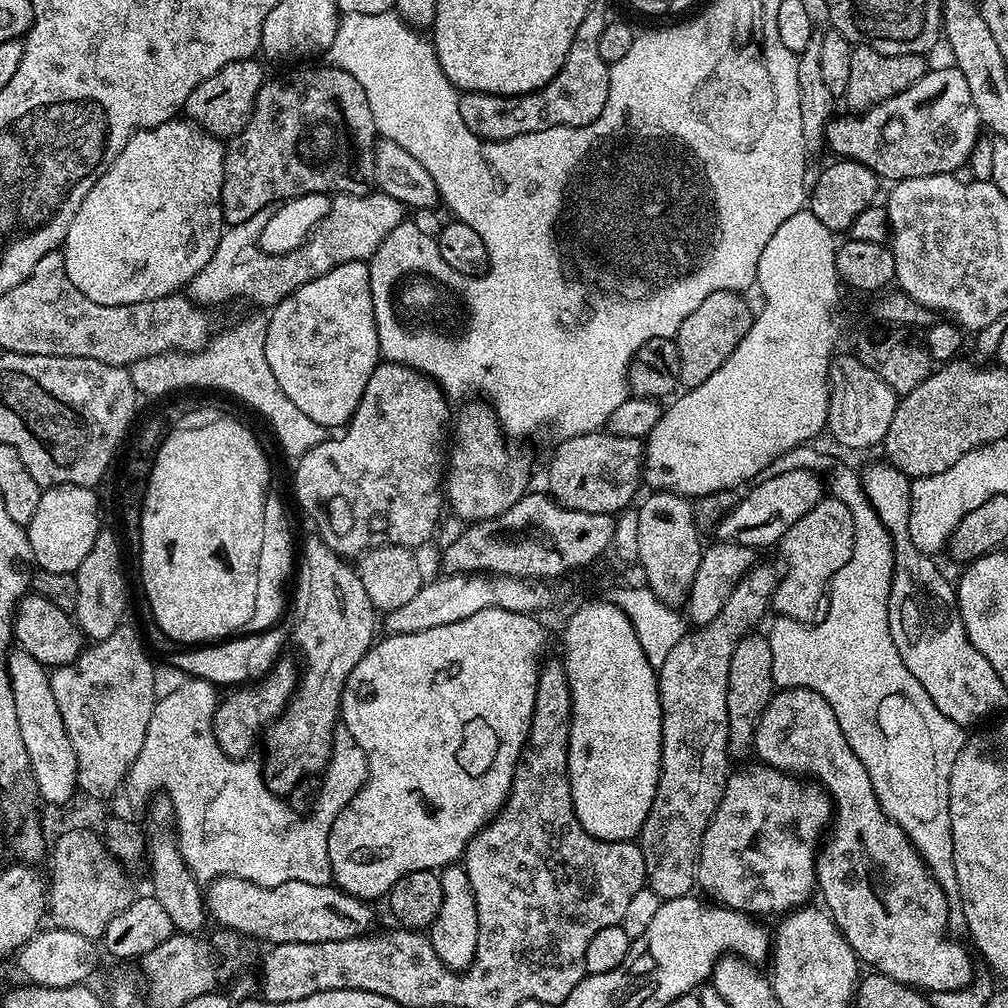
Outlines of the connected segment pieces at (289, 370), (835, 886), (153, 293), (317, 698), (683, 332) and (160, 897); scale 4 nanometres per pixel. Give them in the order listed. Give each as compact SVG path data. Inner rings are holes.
M359 260L334 266L330 274L322 274L322 278L314 278L314 282L306 282L306 286L294 290L294 294L275 305L271 312L272 316L267 317L266 362L270 362L282 394L286 394L306 418L318 422L325 430L343 429L352 419L370 376L382 360L367 263Z
M809 688L777 691L760 716L752 746L759 763L797 778L811 778L834 801L834 819L816 858L816 886L819 895L824 895L823 907L855 950L857 959L873 971L932 994L967 987L974 978L972 958L958 941L951 940L948 899L928 873L916 847L908 841L908 835L882 810L870 774L866 766L862 766L858 754L850 750L850 742L846 742L830 702Z
M177 118L168 120L165 124L159 124L153 128L144 128L141 132L136 132L126 146L122 146L122 154L114 158L110 170L90 186L90 194L82 198L82 206L78 206L78 214L70 222L70 230L66 234L62 251L66 262L66 274L70 274L70 282L90 298L90 302L98 302L102 306L122 306L123 304L133 304L143 300L153 300L179 293L210 262L214 250L218 246L220 236L226 227L224 215L222 214L222 182L224 181L224 149L225 145L217 137L211 136L209 132L198 127L187 118Z
M312 534L311 536L312 537L305 542L304 549L299 549L298 567L294 572L294 584L296 582L296 628L294 624L294 644L296 640L297 646L300 647L301 654L304 655L304 664L302 660L302 671L300 672L300 683L298 685L298 691L296 695L293 696L292 703L288 705L283 717L275 720L273 724L268 725L266 729L266 740L268 736L268 753L265 754L264 760L262 759L264 784L275 796L281 798L288 798L288 795L290 795L291 792L307 778L307 776L312 776L315 772L316 775L323 773L324 769L327 767L332 754L332 740L338 735L338 725L342 720L340 703L342 702L346 680L350 678L354 666L358 666L358 662L362 662L364 655L372 649L372 645L378 636L378 633L376 633L376 628L378 632L378 610L370 602L370 594L366 594L366 586L362 586L362 578L360 577L359 571L357 571L347 559L331 549L318 535Z
M718 290L710 294L710 298L705 298L698 310L694 310L694 314L690 314L690 318L686 318L686 322L682 322L682 326L676 331L674 339L680 359L679 383L685 389L706 382L706 378L710 378L710 374L714 374L714 370L718 370L718 366L722 366L722 362L726 362L726 358L734 354L738 342L742 342L742 338L750 330L754 308L744 298L739 292Z
M162 798L156 799L151 801L152 820L156 825L153 826L152 833L149 831L146 836L146 865L148 864L148 872L152 875L150 894L167 911L176 932L196 934L206 921L206 896L201 881L186 866L176 842L176 833L169 827L174 820L172 804Z

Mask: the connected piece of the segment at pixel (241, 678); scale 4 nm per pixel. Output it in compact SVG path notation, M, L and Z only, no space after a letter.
M272 628L176 651L180 652L174 653L168 660L172 667L184 672L187 677L210 681L217 686L240 686L260 679L271 671L281 655L276 648L276 632Z

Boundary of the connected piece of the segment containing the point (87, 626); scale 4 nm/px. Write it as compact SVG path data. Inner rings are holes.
M102 530L98 538L94 538L94 546L90 554L78 566L75 572L75 578L78 582L78 606L74 613L74 619L80 625L80 631L84 633L89 641L105 640L114 634L114 630L121 627L124 611L128 608L128 584L124 581L124 560L120 557L120 544L116 541L116 536L108 530Z

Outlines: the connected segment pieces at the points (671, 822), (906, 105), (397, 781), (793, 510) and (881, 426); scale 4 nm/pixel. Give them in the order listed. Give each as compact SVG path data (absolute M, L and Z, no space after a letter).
M753 563L744 579L734 586L730 598L718 610L718 614L709 624L697 627L696 632L689 631L680 639L678 646L670 650L666 662L658 670L660 682L660 705L662 706L662 754L660 755L660 777L650 814L642 826L638 843L644 859L644 879L647 887L660 896L661 901L673 900L689 895L697 887L696 863L700 857L702 838L706 826L710 826L718 802L722 802L724 788L730 775L730 757L728 754L728 719L726 718L726 690L730 674L730 658L734 646L753 631L752 628L769 611L772 595L778 579L777 569L768 564Z
M955 66L935 68L925 72L922 78L918 78L918 82L894 94L894 98L885 100L883 104L876 104L865 112L848 115L849 117L837 115L829 120L824 139L826 148L833 152L833 157L857 160L875 172L877 177L885 181L888 179L888 182L946 176L961 171L971 158L977 140L982 136L982 125L962 70Z
M487 608L478 610L478 614L470 614L470 618L462 618L462 622L450 622L450 626L434 626L434 630L422 630L418 634L385 635L375 641L380 648L380 664L364 664L364 672L380 672L380 680L384 682L378 688L380 698L382 698L382 708L372 708L380 698L374 700L374 696L370 696L368 700L356 706L356 716L360 724L364 724L364 720L368 720L368 724L376 724L376 736L372 736L372 748L376 748L376 752L372 752L368 744L360 744L368 756L368 780L362 786L362 790L358 790L358 794L354 794L354 798L344 807L342 814L334 818L334 826L328 839L332 879L341 891L348 892L358 900L375 902L374 900L379 896L380 899L387 897L394 882L398 882L398 878L402 878L408 872L417 872L427 868L443 870L455 865L459 861L456 859L459 856L461 859L465 855L469 842L500 811L500 807L504 805L508 797L516 764L520 761L520 754L524 750L524 743L528 741L536 687L540 677L540 665L545 655L543 654L544 643L548 640L543 626L536 620L539 619L527 612Z
M807 468L765 475L759 482L753 483L747 489L749 492L745 491L732 510L720 519L714 529L715 535L720 535L717 537L721 541L741 544L753 550L768 548L771 544L772 547L779 545L786 530L790 530L790 526L794 526L802 514L821 500L820 480L816 476L819 475Z
M837 355L828 367L828 422L827 431L832 431L832 436L844 448L872 448L883 445L886 438L886 430L890 430L890 418L894 418L894 410L898 403L898 394L870 366L866 366L860 360L859 355Z

